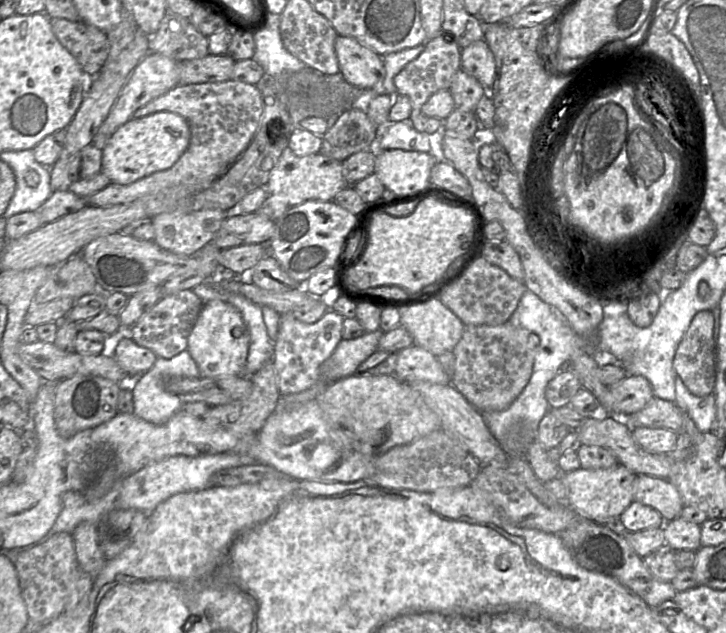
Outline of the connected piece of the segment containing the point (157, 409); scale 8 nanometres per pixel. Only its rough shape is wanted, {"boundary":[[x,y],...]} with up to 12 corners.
{"boundary":[[187,349],[158,357],[149,371],[127,383],[133,414],[156,425],[183,407],[166,391],[174,377],[195,378]]}

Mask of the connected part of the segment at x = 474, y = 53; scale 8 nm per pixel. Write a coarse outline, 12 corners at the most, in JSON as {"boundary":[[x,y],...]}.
{"boundary":[[484,39],[461,49],[461,69],[491,88],[496,65]]}

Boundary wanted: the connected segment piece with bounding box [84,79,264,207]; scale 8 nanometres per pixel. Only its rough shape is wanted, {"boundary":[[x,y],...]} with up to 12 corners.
{"boundary":[[177,85],[134,112],[182,116],[174,165],[86,198],[106,207],[176,185],[209,187],[252,141],[261,90]]}

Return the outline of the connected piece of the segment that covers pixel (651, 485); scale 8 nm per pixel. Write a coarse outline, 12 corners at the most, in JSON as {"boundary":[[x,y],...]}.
{"boundary":[[635,476],[634,501],[655,509],[665,522],[684,507],[667,479]]}

